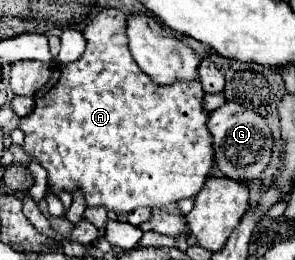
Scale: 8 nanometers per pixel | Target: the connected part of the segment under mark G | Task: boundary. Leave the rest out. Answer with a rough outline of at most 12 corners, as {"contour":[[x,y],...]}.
{"contour":[[226,102],[212,112],[224,176],[254,180],[274,138],[264,116]]}

